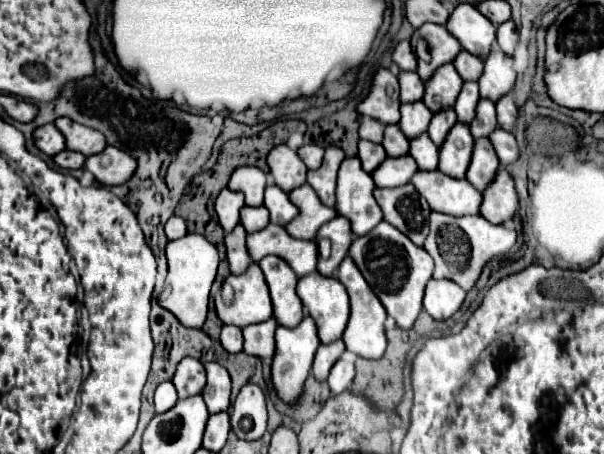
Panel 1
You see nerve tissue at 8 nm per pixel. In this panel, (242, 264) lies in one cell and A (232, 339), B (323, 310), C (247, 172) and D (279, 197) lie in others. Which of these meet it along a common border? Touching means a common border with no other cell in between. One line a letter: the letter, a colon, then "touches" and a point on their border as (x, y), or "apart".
A: apart
B: apart
C: apart
D: apart

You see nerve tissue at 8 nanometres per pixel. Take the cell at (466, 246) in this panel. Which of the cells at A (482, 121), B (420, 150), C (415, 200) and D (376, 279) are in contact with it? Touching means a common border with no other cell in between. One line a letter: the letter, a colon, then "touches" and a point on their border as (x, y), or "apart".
A: apart
B: apart
C: touches (429, 228)
D: touches (432, 260)

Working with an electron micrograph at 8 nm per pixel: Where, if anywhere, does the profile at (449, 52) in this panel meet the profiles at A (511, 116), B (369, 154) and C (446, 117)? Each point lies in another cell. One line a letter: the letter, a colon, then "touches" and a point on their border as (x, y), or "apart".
A: apart
B: apart
C: apart

